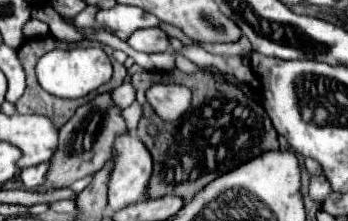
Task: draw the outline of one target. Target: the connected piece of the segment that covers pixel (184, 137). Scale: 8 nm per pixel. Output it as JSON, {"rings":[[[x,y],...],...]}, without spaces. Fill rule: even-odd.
{"rings":[[[178,69],[168,73],[140,71],[132,75],[132,85],[136,87],[138,103],[144,107],[144,117],[138,125],[138,137],[154,159],[154,173],[148,187],[150,199],[178,195],[184,201],[192,201],[192,197],[216,177],[230,173],[238,165],[266,151],[278,151],[278,133],[264,107],[240,87],[218,81],[210,73],[200,71],[188,75]],[[158,83],[186,85],[192,91],[192,105],[186,115],[176,121],[162,121],[162,117],[146,99],[146,91]]]}

